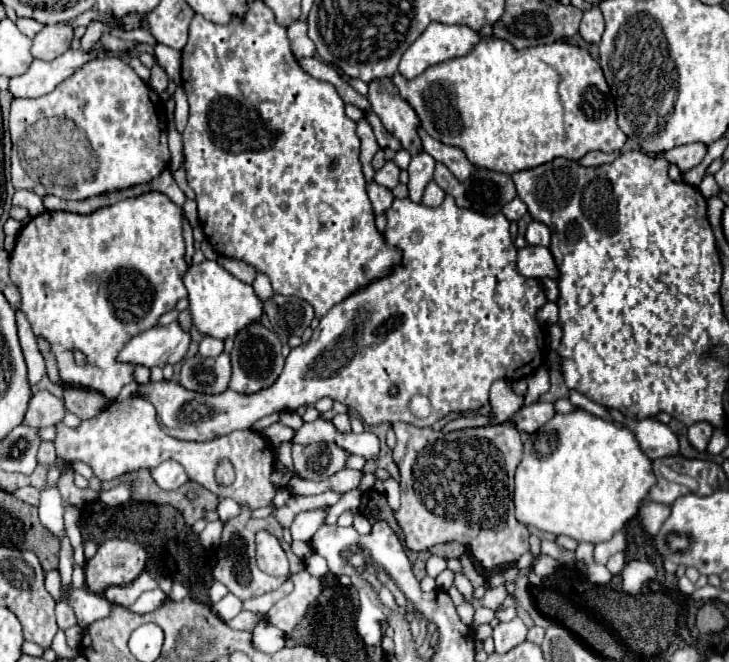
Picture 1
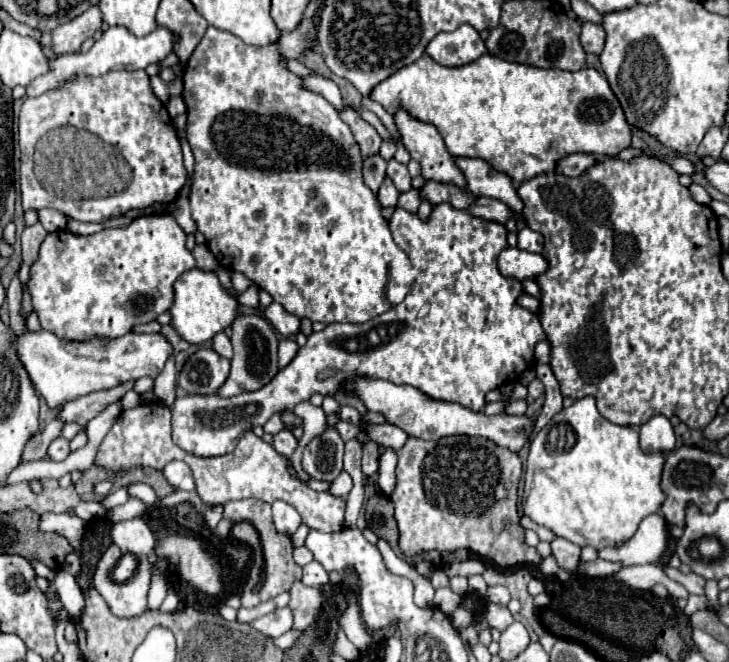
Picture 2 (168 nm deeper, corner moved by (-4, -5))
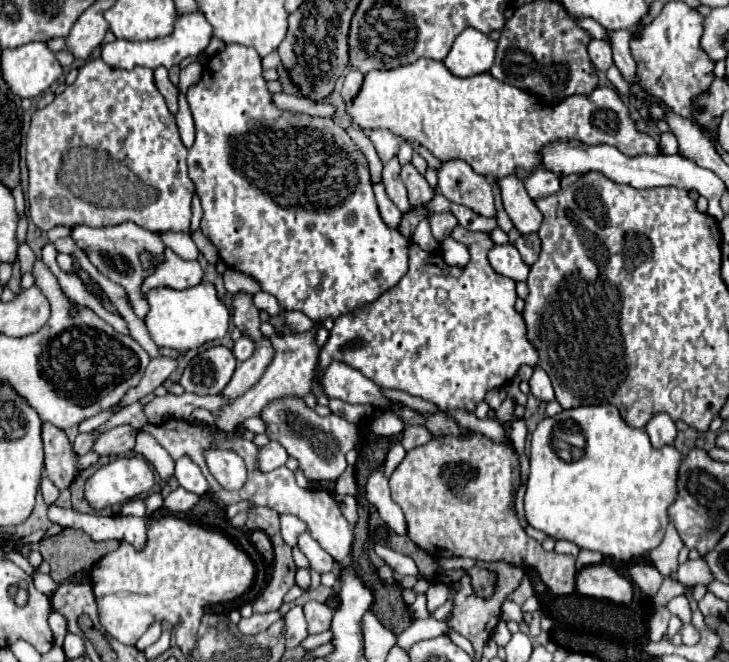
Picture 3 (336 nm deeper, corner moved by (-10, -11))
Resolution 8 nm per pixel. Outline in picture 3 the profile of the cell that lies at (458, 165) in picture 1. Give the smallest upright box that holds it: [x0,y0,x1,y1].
[498,174,544,234]

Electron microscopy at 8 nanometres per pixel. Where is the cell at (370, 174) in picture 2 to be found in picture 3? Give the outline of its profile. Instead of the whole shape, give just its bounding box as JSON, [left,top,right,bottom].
[374,184,402,228]

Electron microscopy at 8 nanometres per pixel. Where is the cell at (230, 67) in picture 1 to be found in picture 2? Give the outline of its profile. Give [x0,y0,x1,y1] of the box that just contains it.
[182,26,416,322]

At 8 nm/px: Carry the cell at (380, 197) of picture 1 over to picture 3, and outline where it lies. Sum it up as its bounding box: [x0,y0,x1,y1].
[382,158,410,212]

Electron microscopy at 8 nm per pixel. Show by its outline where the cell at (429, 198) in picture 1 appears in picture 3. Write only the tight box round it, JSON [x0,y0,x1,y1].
[412,218,440,252]

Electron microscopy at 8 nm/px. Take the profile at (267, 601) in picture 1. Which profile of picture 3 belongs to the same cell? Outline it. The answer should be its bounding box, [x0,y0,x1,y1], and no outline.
[238,612,280,636]

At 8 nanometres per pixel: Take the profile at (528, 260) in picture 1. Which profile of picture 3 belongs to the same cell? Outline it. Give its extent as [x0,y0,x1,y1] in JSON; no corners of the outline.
[488,244,530,282]

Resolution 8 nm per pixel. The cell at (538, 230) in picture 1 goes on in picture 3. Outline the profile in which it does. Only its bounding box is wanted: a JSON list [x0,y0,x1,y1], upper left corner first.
[514,234,540,266]

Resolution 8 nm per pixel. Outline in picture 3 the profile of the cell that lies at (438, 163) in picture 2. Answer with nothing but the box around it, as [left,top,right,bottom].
[438,160,496,218]

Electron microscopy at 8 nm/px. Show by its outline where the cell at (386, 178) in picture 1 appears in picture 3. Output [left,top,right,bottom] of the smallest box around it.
[402,164,436,206]

